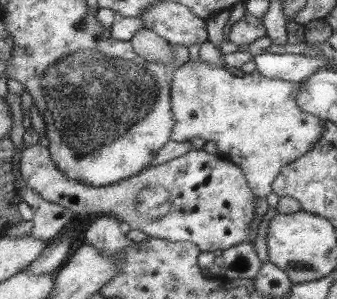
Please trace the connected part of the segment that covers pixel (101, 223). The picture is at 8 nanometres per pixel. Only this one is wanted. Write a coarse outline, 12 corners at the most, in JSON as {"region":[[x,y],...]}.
{"region":[[102,215],[90,224],[85,244],[114,256],[130,244],[121,222]]}

